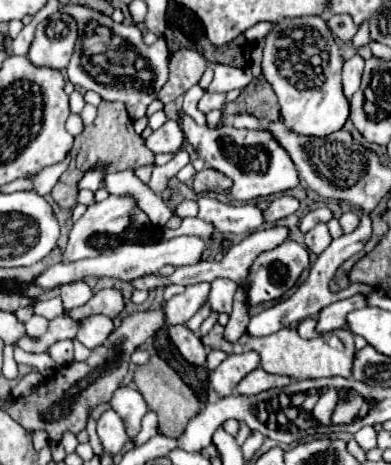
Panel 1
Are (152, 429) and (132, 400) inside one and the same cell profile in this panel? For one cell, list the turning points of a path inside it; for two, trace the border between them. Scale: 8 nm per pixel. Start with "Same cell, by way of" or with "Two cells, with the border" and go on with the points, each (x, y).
Two cells, with the border (134, 441), (134, 438), (136, 438), (136, 436), (140, 433), (142, 418), (149, 412), (149, 410)

